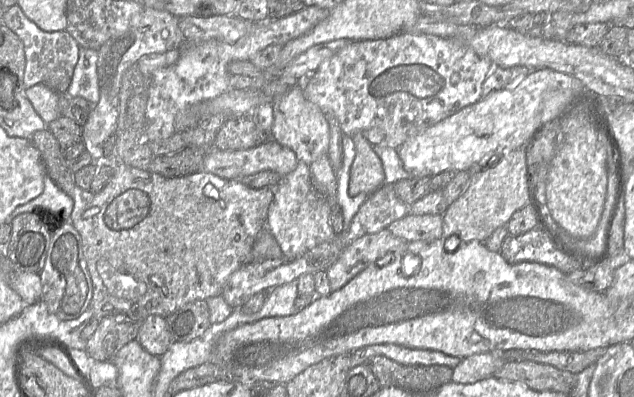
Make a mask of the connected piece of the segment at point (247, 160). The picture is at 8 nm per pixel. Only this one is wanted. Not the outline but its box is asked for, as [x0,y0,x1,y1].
[201,139,298,180]

